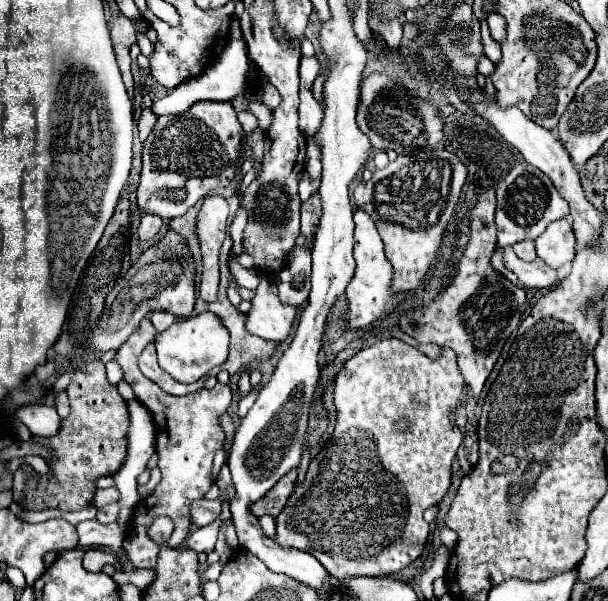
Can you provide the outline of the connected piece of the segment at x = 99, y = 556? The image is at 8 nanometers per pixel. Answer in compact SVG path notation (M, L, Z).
M96 549L86 551L86 555L84 555L84 565L90 571L100 571L100 567L106 565L106 563L110 563L110 565L116 567L118 559L112 553L104 553L104 551L96 551Z

